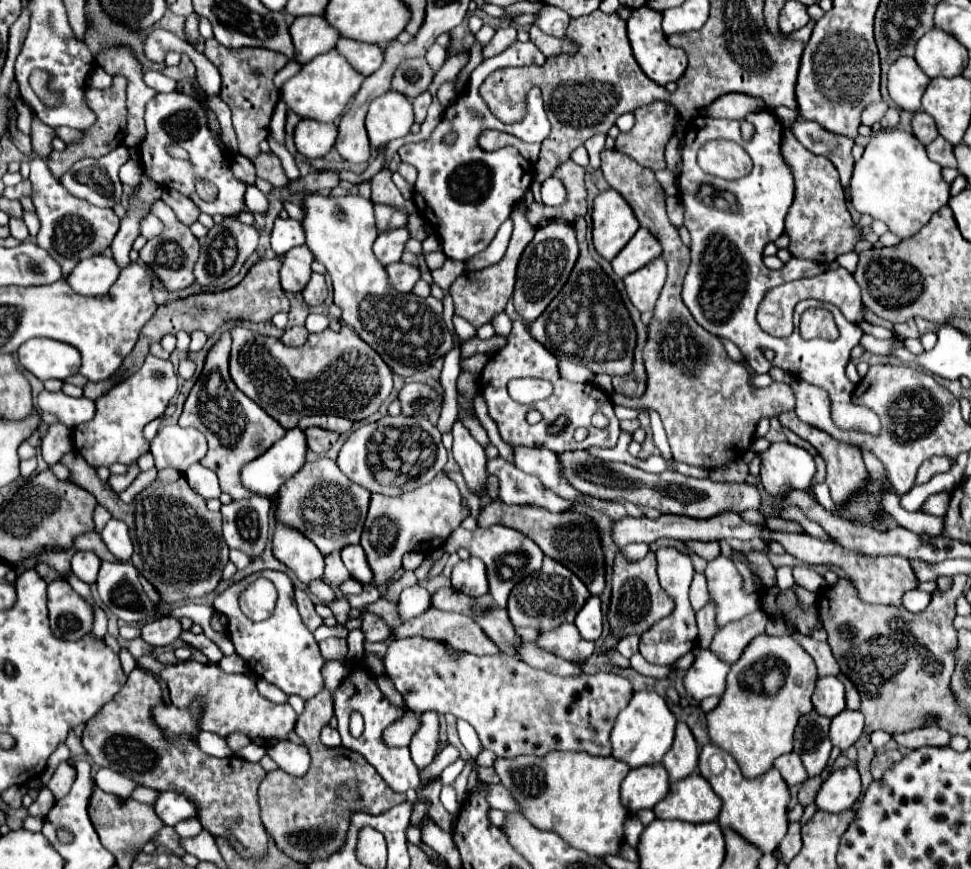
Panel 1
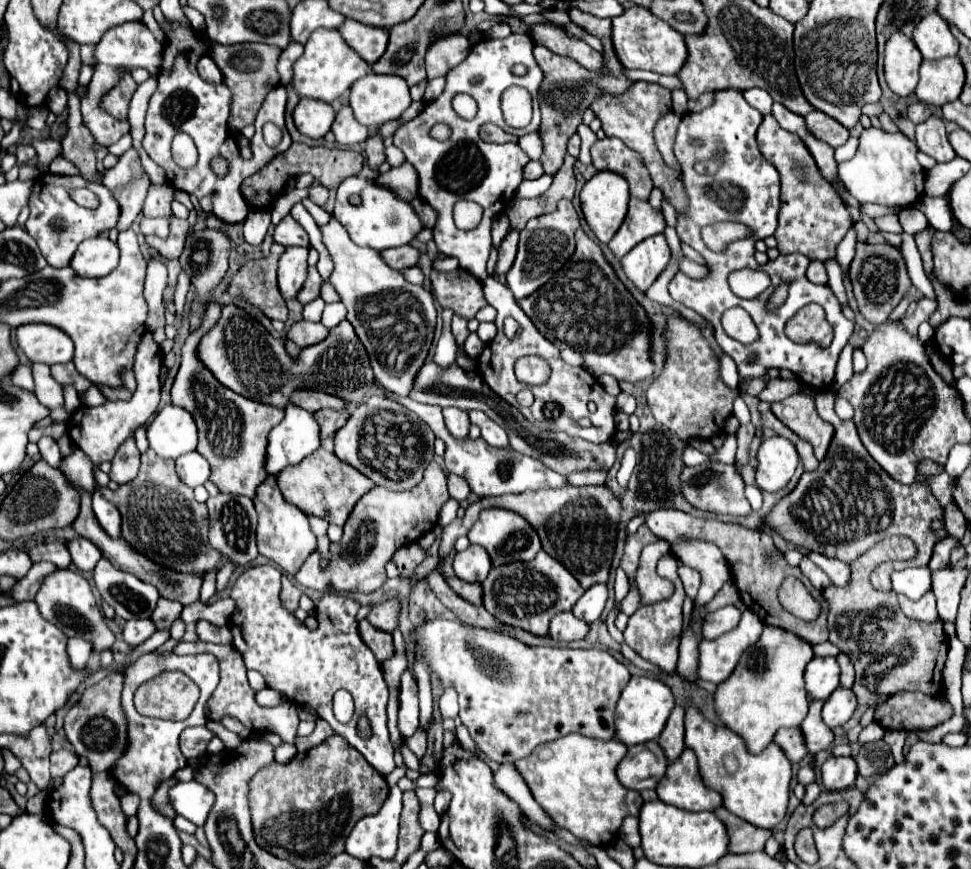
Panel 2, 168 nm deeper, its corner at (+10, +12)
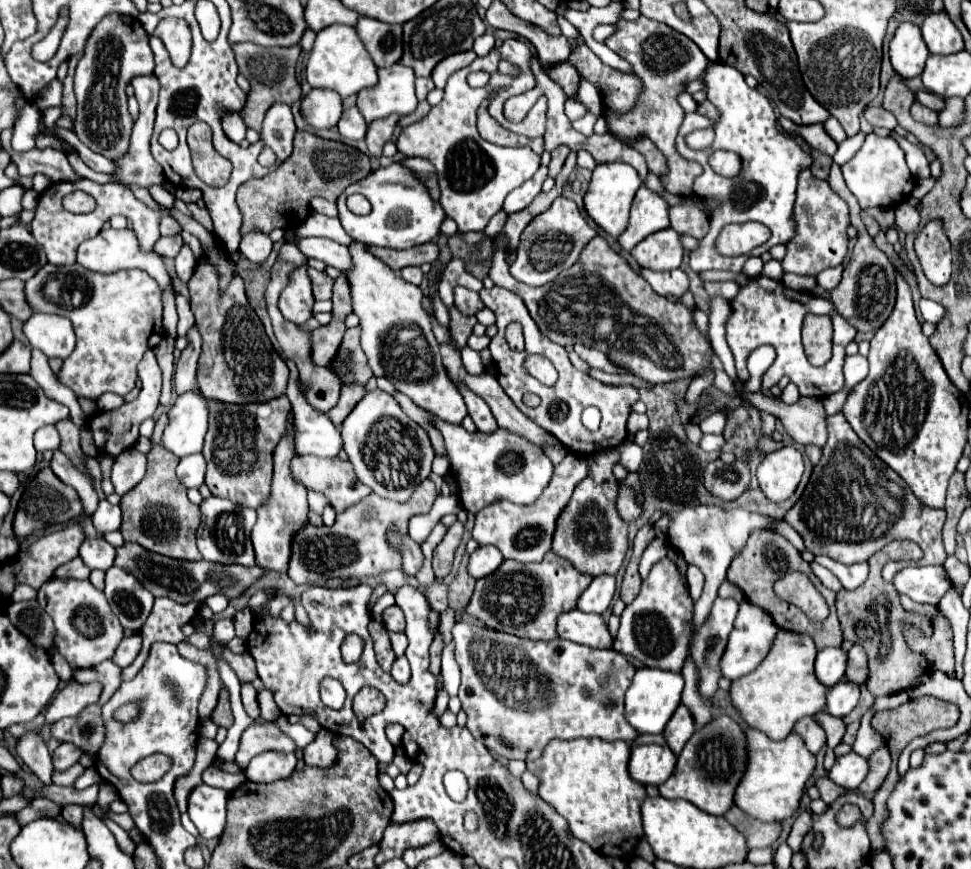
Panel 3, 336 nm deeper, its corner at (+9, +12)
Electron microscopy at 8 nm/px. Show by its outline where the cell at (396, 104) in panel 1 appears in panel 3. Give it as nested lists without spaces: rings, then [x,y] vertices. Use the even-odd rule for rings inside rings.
[[[394,64],[390,68],[380,68],[378,76],[380,80],[374,88],[358,92],[358,108],[366,122],[386,118],[394,114],[394,110],[416,110],[414,70]]]

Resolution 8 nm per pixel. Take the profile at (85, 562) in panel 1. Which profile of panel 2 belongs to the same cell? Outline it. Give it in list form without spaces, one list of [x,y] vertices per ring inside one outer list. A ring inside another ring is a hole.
[[[85,538],[69,540],[69,542],[67,542],[67,550],[69,550],[71,558],[73,558],[75,568],[79,568],[79,570],[83,570],[83,572],[93,570],[95,564],[97,564],[97,560],[101,558],[99,548],[97,548],[93,542],[85,540]]]

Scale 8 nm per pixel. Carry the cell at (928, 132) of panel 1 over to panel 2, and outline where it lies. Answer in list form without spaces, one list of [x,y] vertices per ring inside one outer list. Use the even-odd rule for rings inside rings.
[[[923,102],[911,104],[907,112],[909,112],[909,120],[911,120],[913,124],[921,124],[921,122],[925,122],[925,120],[931,116],[929,106],[927,106],[927,104],[923,104]]]

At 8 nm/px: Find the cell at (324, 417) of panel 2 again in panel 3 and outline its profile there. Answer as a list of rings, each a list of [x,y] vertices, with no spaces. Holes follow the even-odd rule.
[[[342,386],[338,404],[328,412],[328,416],[336,428],[342,426],[344,418],[352,412],[352,408],[358,404],[358,400],[362,400],[366,394],[368,394],[366,386]]]

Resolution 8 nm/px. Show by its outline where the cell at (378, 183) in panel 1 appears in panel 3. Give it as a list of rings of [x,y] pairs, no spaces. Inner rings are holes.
[[[390,114],[390,118],[382,118],[378,122],[368,124],[368,132],[366,132],[364,140],[366,140],[372,156],[376,156],[376,158],[382,156],[382,146],[392,138],[392,132],[394,132],[398,120],[400,120],[400,114]]]

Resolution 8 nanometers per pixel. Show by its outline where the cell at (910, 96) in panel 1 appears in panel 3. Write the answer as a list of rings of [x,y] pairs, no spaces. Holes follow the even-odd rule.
[[[902,22],[890,42],[890,60],[894,70],[906,80],[922,74],[928,58],[926,42],[920,34],[920,28],[912,22]]]

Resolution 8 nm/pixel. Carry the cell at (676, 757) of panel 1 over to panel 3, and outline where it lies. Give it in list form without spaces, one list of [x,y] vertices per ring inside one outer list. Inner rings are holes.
[[[678,706],[674,716],[670,718],[670,722],[664,728],[664,738],[668,742],[668,746],[672,748],[674,754],[680,754],[680,750],[684,748],[684,744],[688,742],[688,738],[694,734],[696,726],[694,726],[694,718],[690,714],[690,710],[686,706]]]

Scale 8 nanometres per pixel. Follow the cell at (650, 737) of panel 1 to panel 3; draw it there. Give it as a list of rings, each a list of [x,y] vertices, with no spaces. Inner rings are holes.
[[[640,668],[626,692],[626,718],[640,734],[662,734],[666,722],[674,714],[680,704],[682,694],[682,674],[654,670],[654,668]]]

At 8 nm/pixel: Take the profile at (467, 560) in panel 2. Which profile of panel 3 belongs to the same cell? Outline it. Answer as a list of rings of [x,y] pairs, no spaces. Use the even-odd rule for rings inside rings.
[[[480,546],[472,556],[470,556],[470,562],[468,562],[468,572],[474,576],[474,578],[484,578],[484,576],[490,576],[494,570],[498,570],[498,566],[504,562],[502,554],[498,548],[494,546]]]

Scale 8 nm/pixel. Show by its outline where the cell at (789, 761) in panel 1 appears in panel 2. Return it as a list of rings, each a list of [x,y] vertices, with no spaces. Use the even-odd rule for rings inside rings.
[[[781,728],[775,738],[773,738],[773,744],[781,746],[785,756],[789,758],[789,762],[797,764],[805,754],[805,742],[803,742],[803,736],[801,736],[801,730],[799,728]]]

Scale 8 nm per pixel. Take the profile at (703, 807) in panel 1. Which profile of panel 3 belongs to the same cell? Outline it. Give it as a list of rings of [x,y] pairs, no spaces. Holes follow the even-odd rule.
[[[716,714],[712,722],[702,726],[686,742],[678,756],[674,774],[660,784],[660,796],[664,798],[684,798],[698,806],[700,810],[724,816],[734,804],[734,790],[746,772],[746,738],[742,726],[728,714]]]

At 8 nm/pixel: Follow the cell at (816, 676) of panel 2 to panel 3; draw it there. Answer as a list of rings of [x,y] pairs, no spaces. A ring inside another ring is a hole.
[[[824,648],[816,656],[816,676],[818,680],[832,688],[844,678],[846,672],[846,652],[842,648]]]

